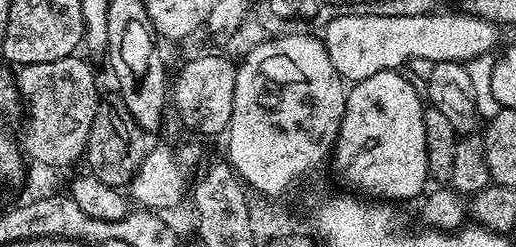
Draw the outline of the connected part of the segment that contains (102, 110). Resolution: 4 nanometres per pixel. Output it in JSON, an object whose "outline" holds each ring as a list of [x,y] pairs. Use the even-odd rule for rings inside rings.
{"outline":[[[118,97],[106,98],[98,104],[96,117],[92,121],[88,143],[84,154],[89,174],[114,188],[129,186],[150,150],[150,137],[135,121],[130,111]]]}

